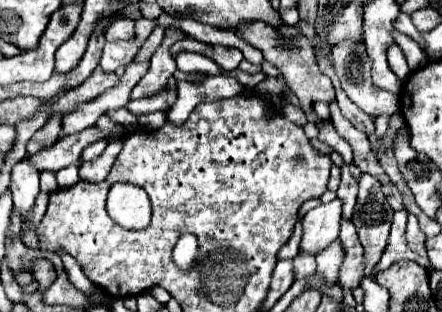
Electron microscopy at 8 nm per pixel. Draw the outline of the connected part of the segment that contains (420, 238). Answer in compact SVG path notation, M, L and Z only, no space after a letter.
M408 214L406 240L408 240L410 250L414 250L414 252L416 252L416 254L420 254L420 256L426 256L426 248L424 248L426 236L424 236L424 232L418 228L418 220L416 220L416 216L414 216L414 214Z

